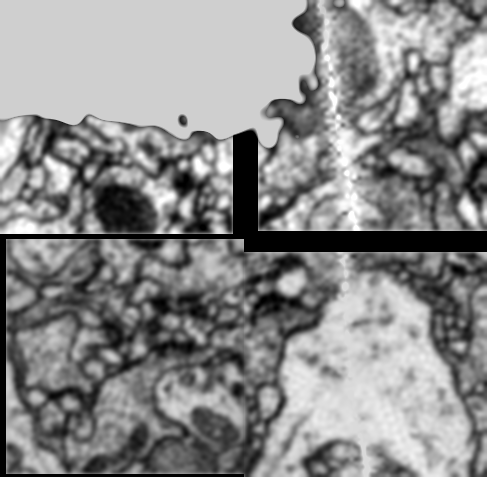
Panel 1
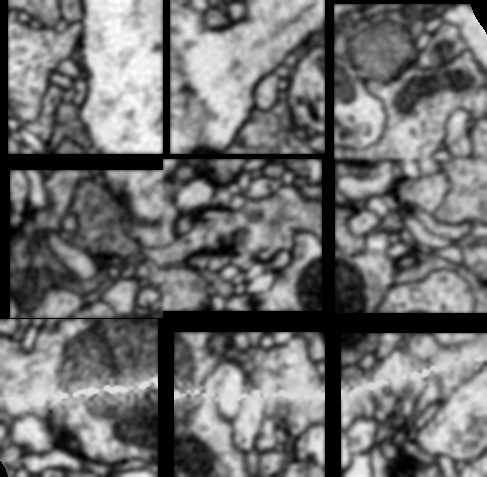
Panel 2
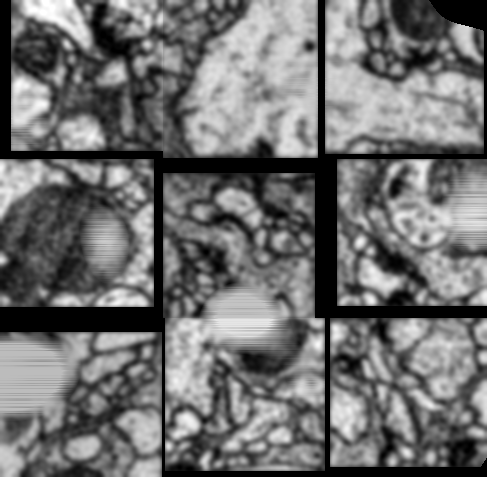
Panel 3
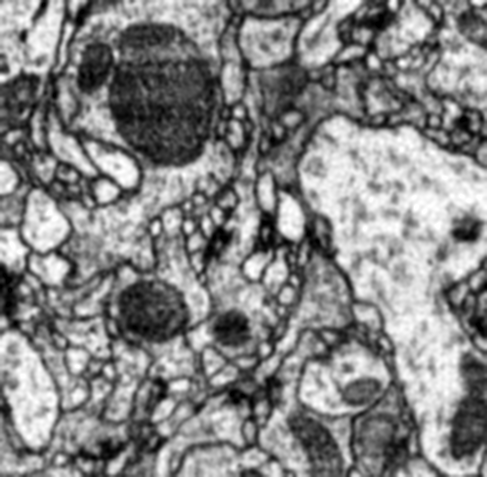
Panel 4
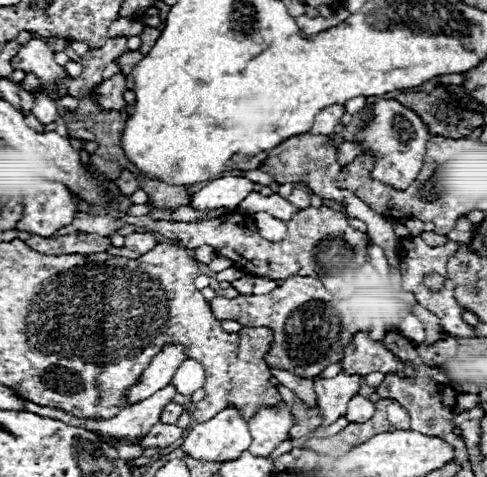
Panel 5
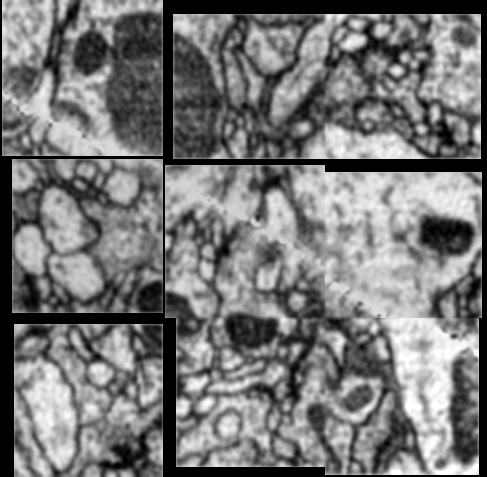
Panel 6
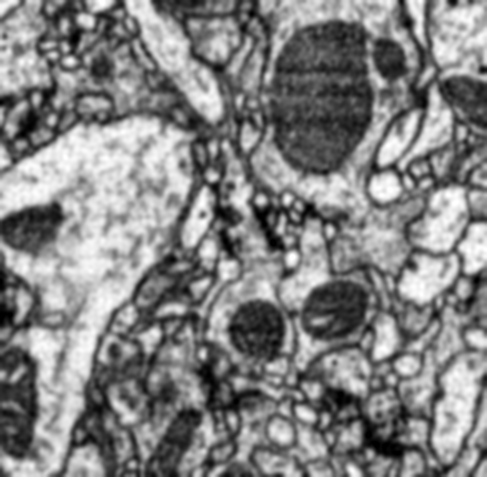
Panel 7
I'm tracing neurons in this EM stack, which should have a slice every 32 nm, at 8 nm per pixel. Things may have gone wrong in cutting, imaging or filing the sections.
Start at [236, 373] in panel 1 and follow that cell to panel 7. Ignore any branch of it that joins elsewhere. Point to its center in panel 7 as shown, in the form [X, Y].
[131, 405]

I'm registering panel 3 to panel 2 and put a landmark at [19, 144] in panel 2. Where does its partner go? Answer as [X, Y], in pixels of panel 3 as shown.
[162, 9]

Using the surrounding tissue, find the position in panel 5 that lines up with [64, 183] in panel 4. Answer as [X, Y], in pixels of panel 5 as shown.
[181, 416]

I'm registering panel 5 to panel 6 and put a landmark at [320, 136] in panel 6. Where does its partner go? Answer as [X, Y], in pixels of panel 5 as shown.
[135, 160]

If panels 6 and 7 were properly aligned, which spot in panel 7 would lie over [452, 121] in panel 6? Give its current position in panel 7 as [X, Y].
[20, 112]

